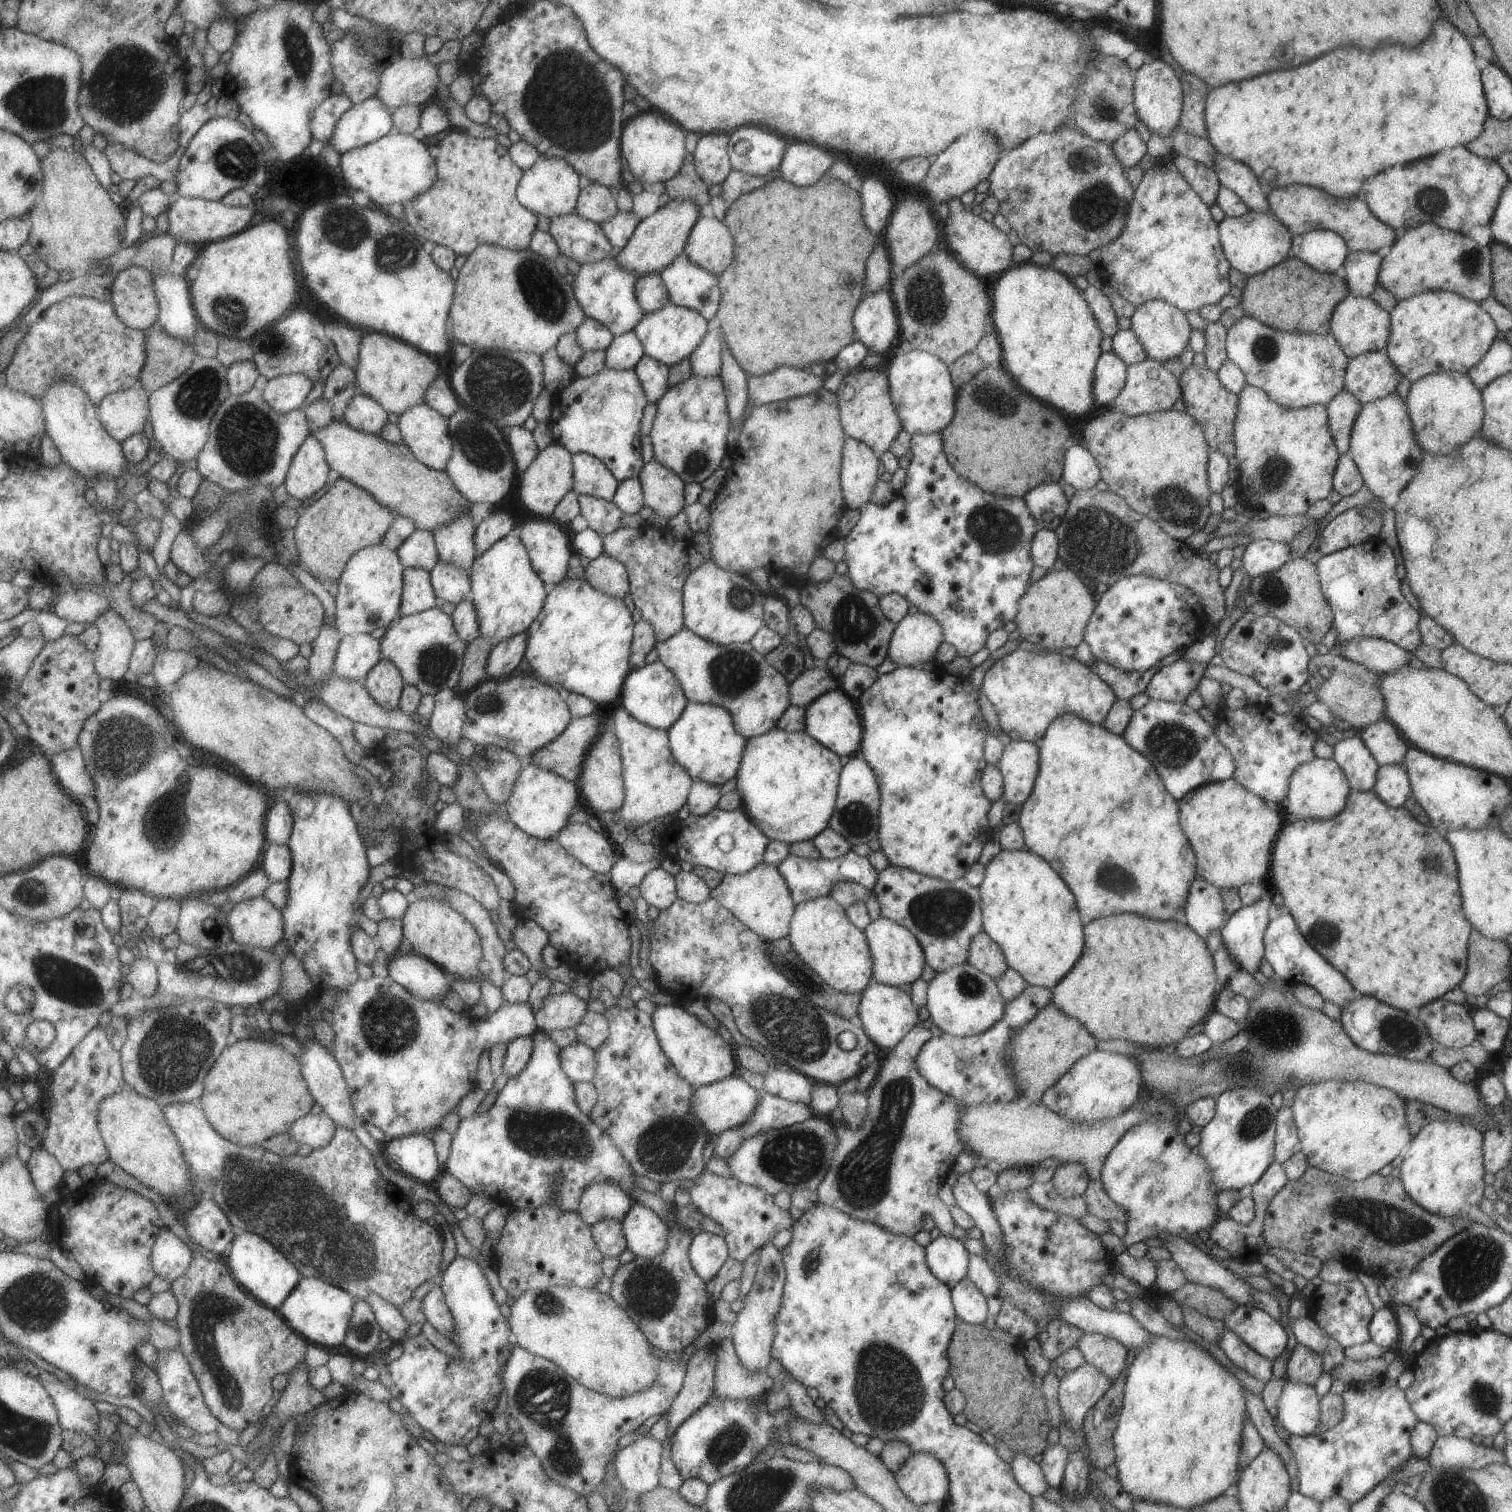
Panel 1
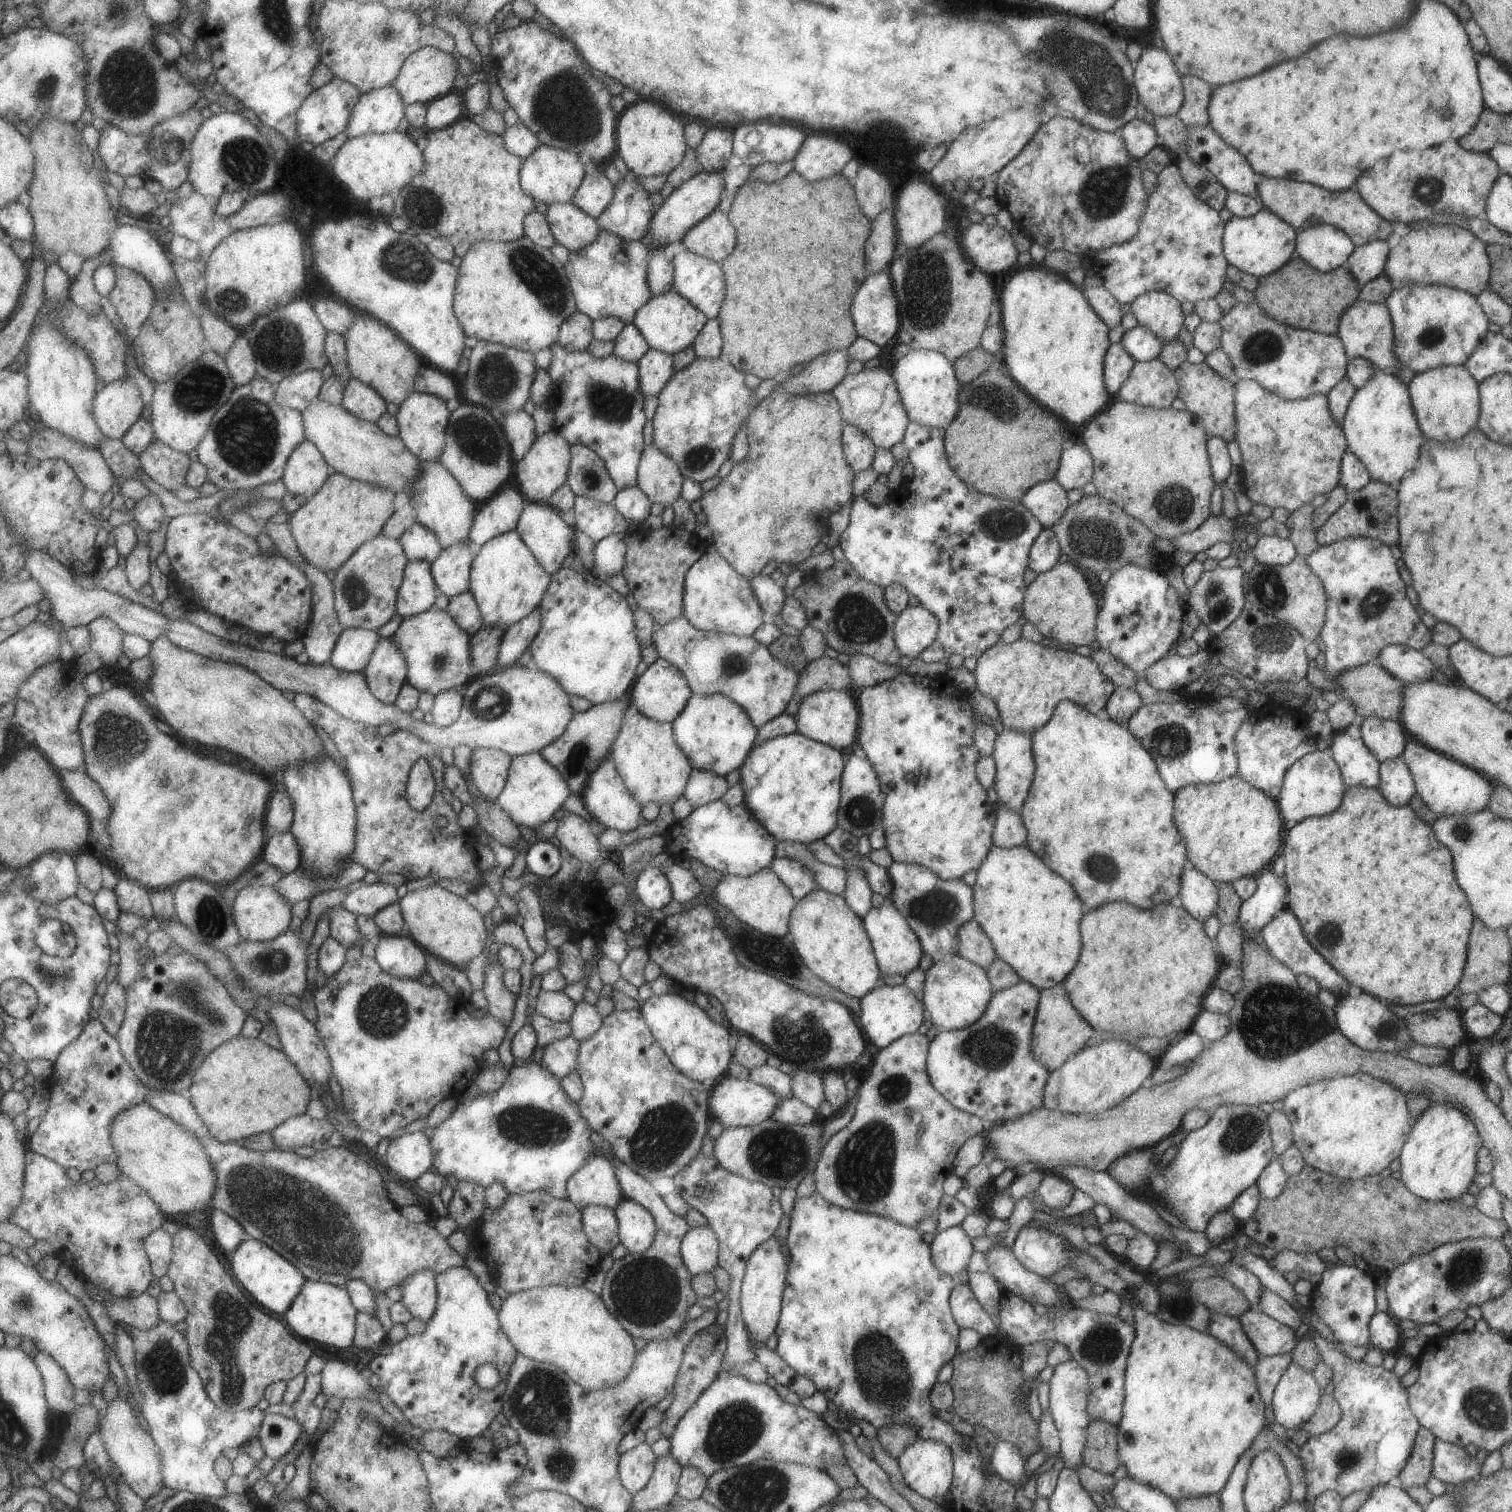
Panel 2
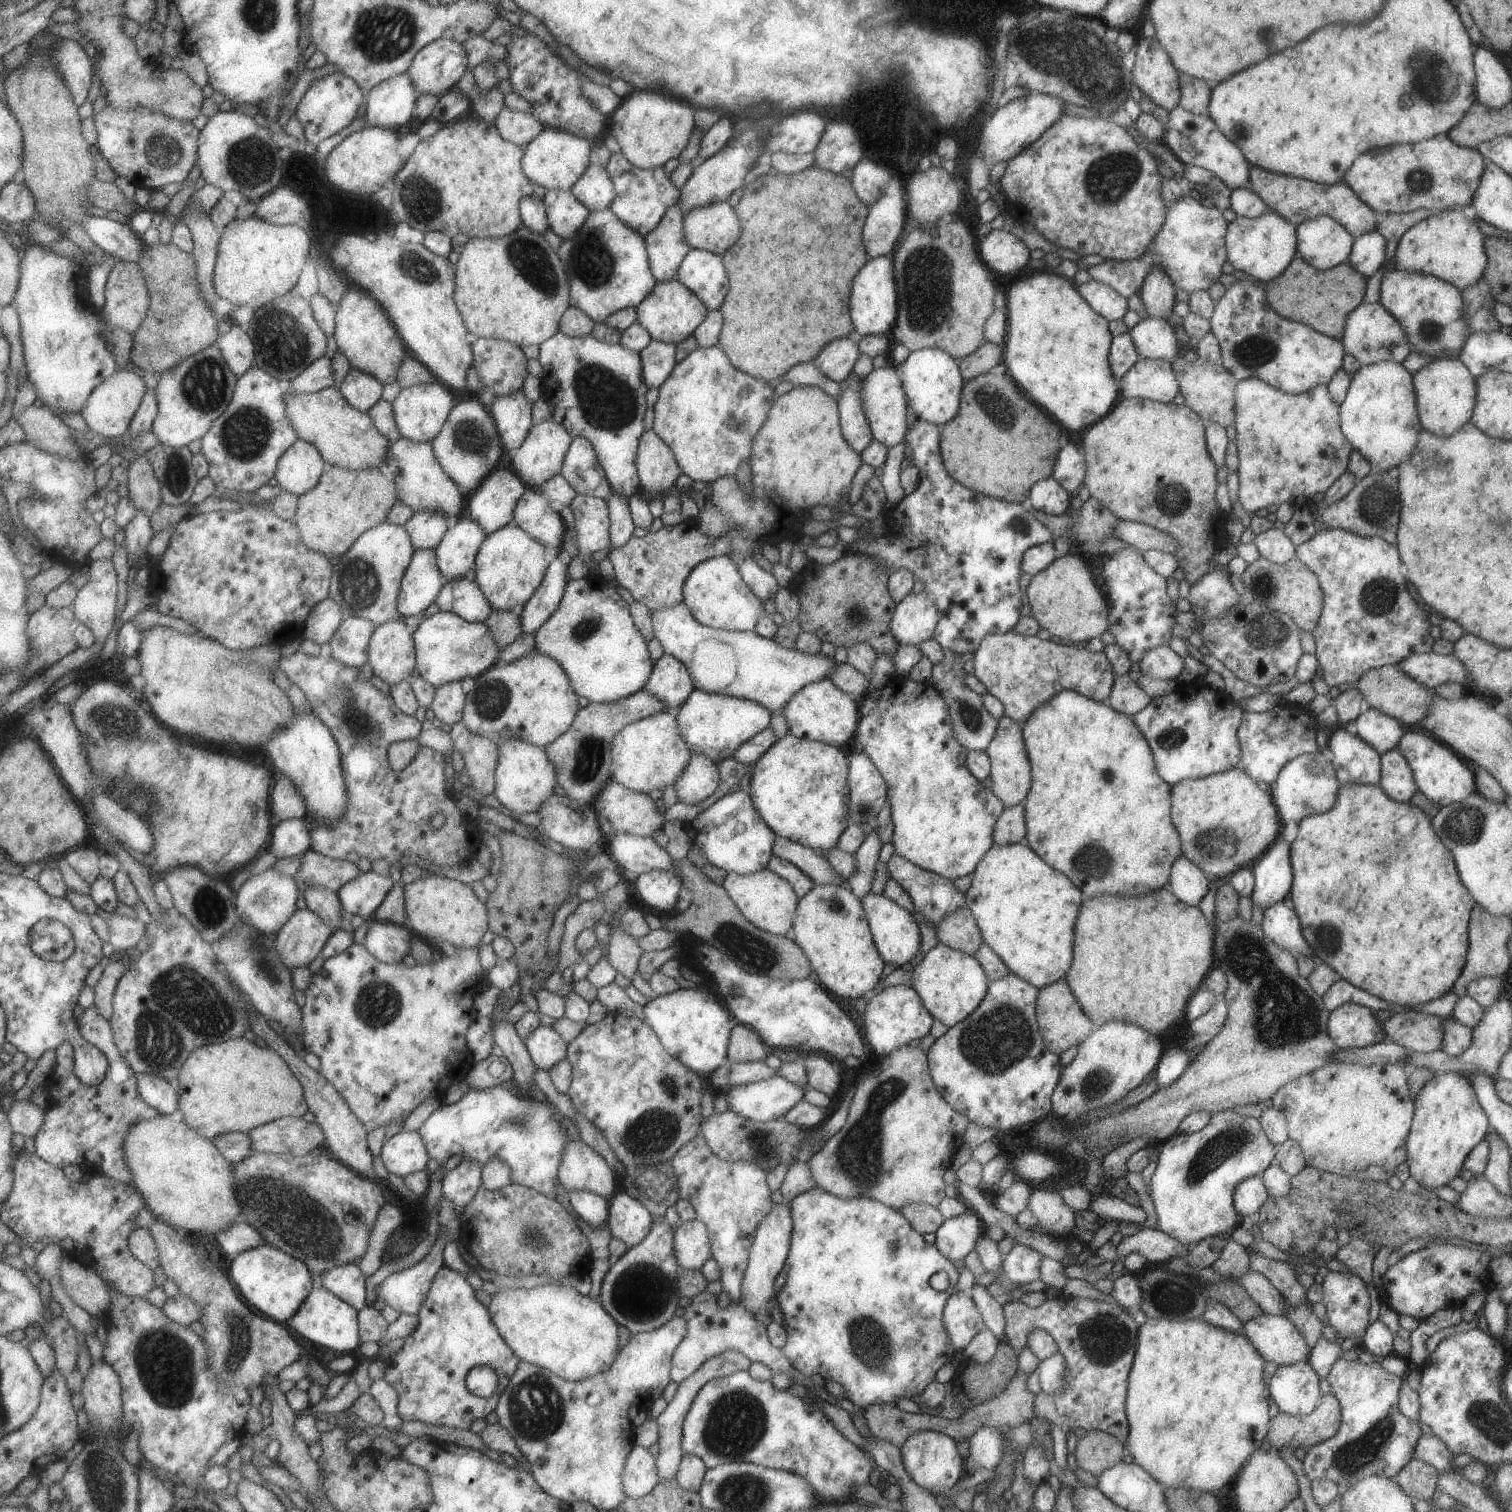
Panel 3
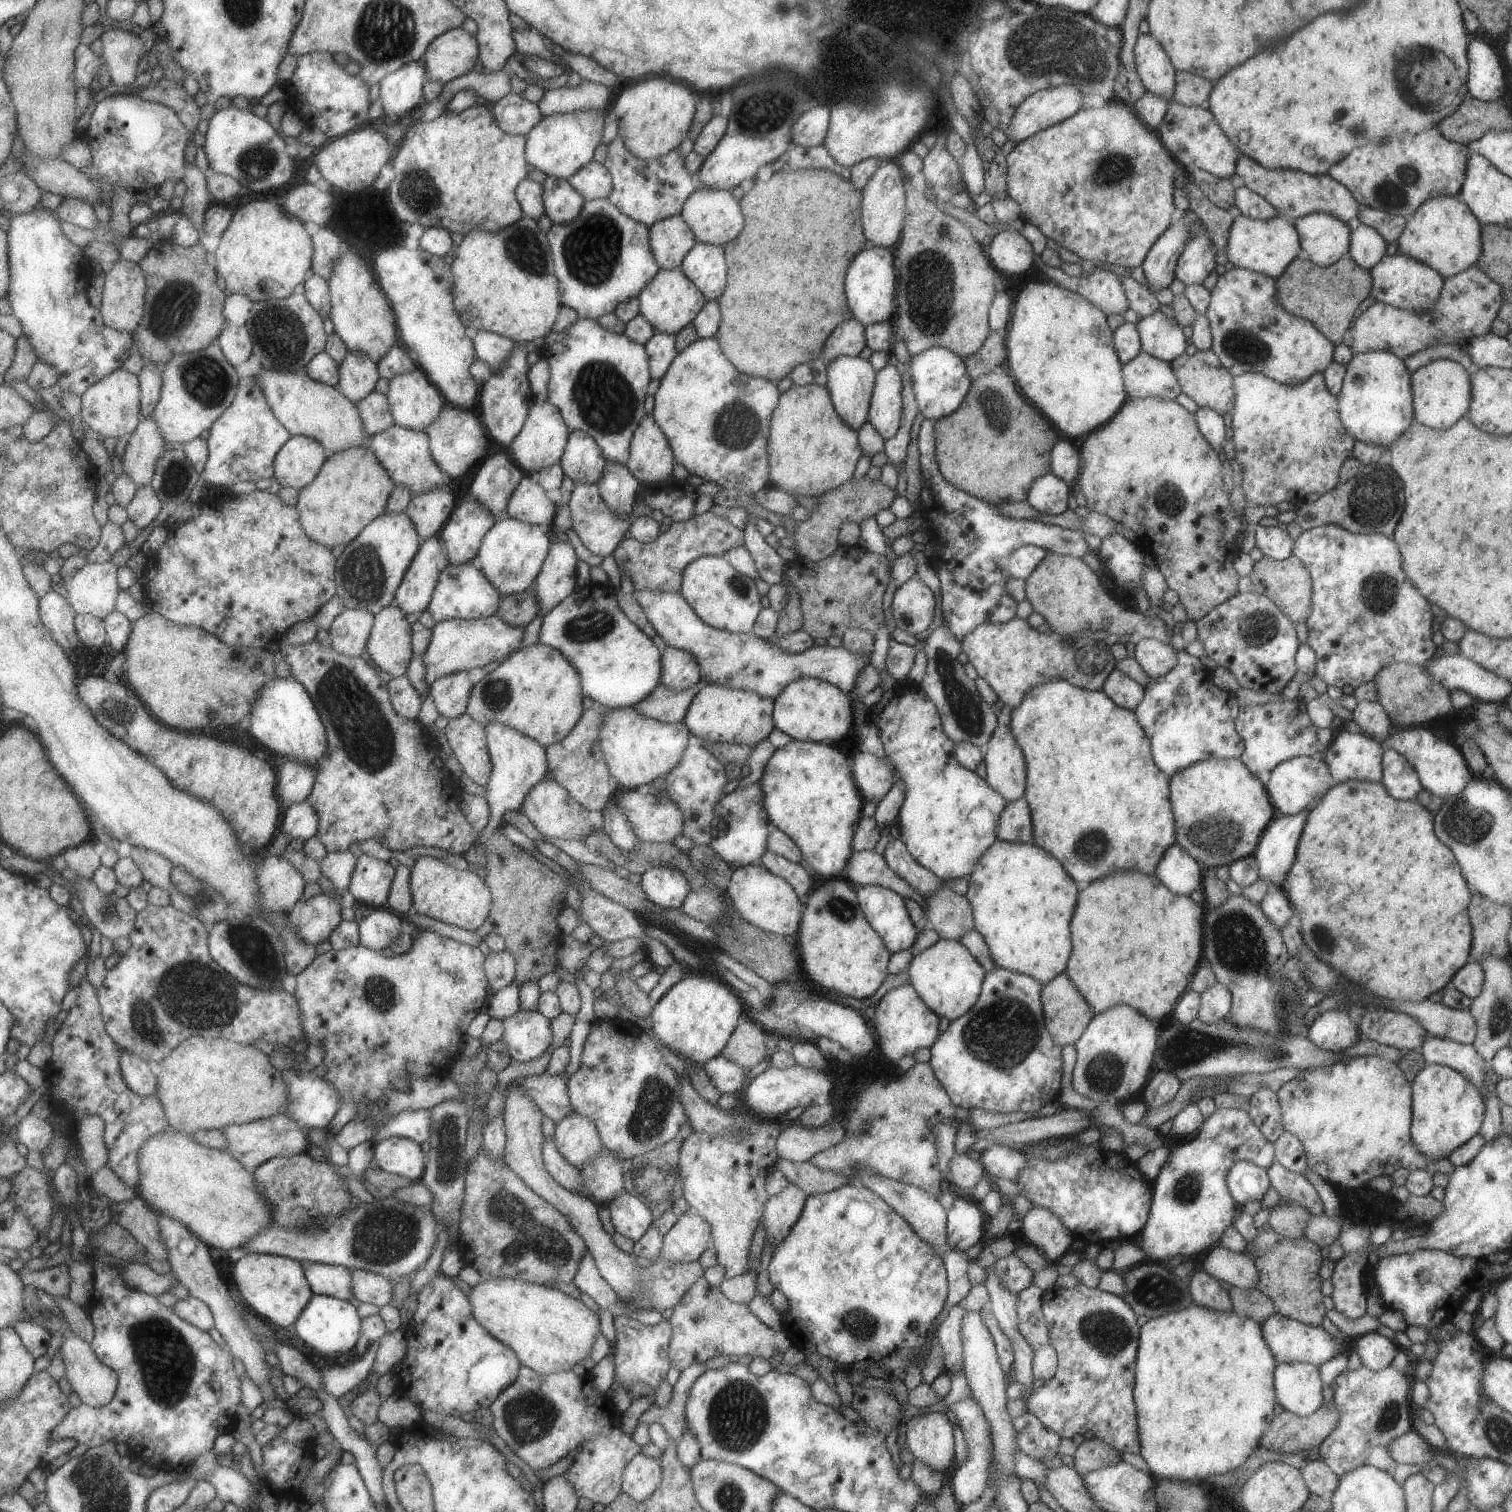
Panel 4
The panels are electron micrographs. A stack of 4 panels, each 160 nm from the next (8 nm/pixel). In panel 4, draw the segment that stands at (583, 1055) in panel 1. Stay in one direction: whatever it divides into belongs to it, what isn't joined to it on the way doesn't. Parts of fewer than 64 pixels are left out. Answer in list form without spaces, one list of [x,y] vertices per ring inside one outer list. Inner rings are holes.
[[[517,1010],[513,1016],[501,1019],[505,1026],[505,1046],[510,1060],[518,1063],[532,1061],[551,1042],[549,1022],[537,1010]]]

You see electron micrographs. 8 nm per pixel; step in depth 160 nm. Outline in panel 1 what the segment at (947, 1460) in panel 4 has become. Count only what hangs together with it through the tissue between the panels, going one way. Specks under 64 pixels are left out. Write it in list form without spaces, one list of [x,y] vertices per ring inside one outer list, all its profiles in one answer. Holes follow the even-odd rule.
[[[913,1452],[894,1473],[898,1490],[913,1504],[944,1501],[949,1490],[947,1472],[929,1452]]]

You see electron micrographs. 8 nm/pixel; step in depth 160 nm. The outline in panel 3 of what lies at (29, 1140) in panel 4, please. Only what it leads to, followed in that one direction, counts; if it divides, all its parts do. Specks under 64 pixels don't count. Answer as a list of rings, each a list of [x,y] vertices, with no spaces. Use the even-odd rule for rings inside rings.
[[[15,1101],[8,1112],[15,1133],[35,1138],[45,1122],[46,1112],[33,1102]]]

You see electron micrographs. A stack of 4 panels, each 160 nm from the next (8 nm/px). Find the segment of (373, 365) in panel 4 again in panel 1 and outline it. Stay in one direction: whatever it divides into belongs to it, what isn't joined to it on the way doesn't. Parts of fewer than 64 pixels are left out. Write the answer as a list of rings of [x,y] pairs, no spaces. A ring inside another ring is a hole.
[[[358,392],[347,406],[344,418],[348,424],[361,432],[381,435],[389,423],[389,412],[375,398]]]

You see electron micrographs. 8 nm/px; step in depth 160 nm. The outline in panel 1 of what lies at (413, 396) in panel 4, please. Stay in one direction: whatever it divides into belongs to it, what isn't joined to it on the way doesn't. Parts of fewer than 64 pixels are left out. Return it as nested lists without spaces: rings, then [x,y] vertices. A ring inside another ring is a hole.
[[[417,404],[401,414],[398,426],[415,457],[428,468],[446,471],[454,454],[449,419],[429,404]]]

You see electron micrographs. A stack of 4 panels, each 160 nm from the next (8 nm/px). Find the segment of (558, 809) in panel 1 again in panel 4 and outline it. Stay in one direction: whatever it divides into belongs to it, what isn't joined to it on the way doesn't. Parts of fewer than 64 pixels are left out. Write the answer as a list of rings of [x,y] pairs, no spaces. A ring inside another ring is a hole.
[[[491,722],[484,727],[494,770],[492,780],[487,784],[487,792],[485,792],[486,799],[490,803],[489,808],[491,808],[489,826],[485,826],[476,839],[483,845],[489,840],[489,836],[497,830],[497,827],[504,823],[503,816],[506,811],[519,811],[529,792],[541,780],[549,776],[547,752],[543,745],[523,733],[517,732],[516,729],[509,728],[507,724],[501,724],[501,722]]]

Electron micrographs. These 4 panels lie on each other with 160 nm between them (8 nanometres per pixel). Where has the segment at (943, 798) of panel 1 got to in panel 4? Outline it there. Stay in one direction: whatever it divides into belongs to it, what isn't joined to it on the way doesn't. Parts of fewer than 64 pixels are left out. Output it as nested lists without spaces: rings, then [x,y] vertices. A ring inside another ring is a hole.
[[[910,682],[896,685],[893,697],[871,724],[877,729],[877,736],[895,768],[896,777],[905,786],[905,798],[895,822],[907,852],[920,866],[943,882],[970,876],[981,854],[997,839],[997,824],[1006,801],[974,771],[962,768],[953,758],[951,752],[954,744],[943,733],[935,704],[920,690],[919,685]]]

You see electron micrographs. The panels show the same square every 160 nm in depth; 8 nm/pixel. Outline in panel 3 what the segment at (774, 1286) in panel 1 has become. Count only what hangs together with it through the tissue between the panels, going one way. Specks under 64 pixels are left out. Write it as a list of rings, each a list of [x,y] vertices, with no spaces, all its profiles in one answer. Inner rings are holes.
[[[789,1201],[773,1204],[773,1208],[767,1212],[767,1216],[763,1216],[759,1220],[749,1250],[747,1268],[740,1284],[740,1298],[738,1302],[743,1304],[761,1324],[765,1324],[765,1327],[772,1322],[769,1315],[769,1302],[774,1299],[774,1280],[780,1273],[788,1254],[792,1222]]]

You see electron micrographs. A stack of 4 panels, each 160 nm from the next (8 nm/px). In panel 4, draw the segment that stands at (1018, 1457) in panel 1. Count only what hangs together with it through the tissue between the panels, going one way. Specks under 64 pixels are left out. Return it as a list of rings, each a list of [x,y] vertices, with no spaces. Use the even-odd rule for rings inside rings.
[[[972,1395],[951,1404],[948,1408],[957,1418],[957,1424],[965,1438],[965,1444],[967,1444],[967,1462],[956,1467],[951,1472],[952,1477],[949,1480],[953,1498],[963,1507],[969,1503],[977,1502],[977,1499],[987,1494],[985,1476],[989,1470],[989,1448],[992,1448],[990,1427],[981,1408],[979,1408],[979,1404],[973,1400]]]

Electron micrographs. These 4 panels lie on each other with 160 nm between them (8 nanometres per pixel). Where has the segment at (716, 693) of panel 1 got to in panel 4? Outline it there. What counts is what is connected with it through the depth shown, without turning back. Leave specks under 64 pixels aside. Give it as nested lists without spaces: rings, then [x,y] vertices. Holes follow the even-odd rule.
[[[634,590],[632,595],[653,631],[663,639],[666,646],[685,650],[695,656],[701,680],[706,684],[757,692],[759,696],[773,701],[791,680],[814,677],[852,694],[857,674],[861,674],[863,666],[870,662],[871,654],[853,654],[842,645],[838,648],[813,645],[799,654],[787,654],[752,633],[731,634],[704,624],[678,593]]]

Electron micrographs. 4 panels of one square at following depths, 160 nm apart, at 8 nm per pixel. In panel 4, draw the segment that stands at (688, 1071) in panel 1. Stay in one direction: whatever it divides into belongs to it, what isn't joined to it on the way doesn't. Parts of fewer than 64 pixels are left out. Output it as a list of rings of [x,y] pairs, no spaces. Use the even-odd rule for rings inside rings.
[[[709,969],[691,971],[689,976],[679,980],[677,984],[673,984],[659,998],[659,1001],[651,1010],[650,1023],[652,1024],[653,1034],[676,1057],[681,1056],[681,1058],[685,1058],[685,1060],[689,1060],[693,1064],[705,1064],[709,1058],[720,1055],[723,1046],[725,1046],[735,1026],[737,1026],[737,1018],[743,1015],[744,1002],[729,990],[731,990],[730,986],[723,984]]]

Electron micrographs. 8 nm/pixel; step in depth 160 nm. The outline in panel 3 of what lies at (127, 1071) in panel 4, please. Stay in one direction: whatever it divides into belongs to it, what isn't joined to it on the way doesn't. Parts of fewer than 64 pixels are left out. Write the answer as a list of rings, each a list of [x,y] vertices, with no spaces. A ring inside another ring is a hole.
[[[137,1073],[138,1092],[152,1108],[163,1115],[180,1110],[180,1096],[176,1084],[157,1074]]]

